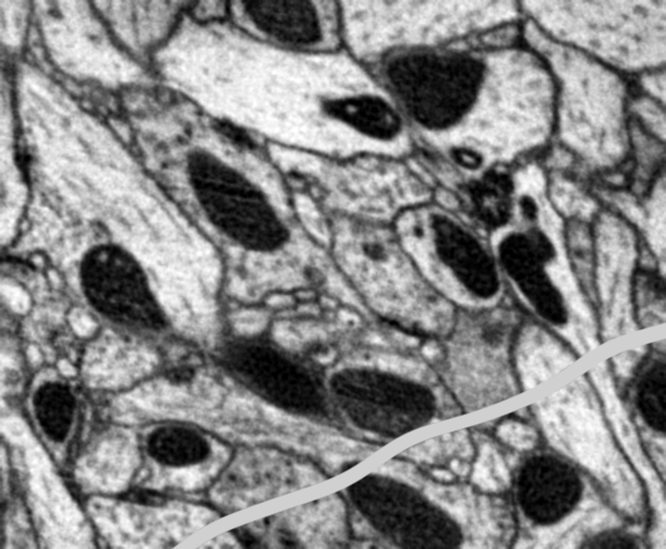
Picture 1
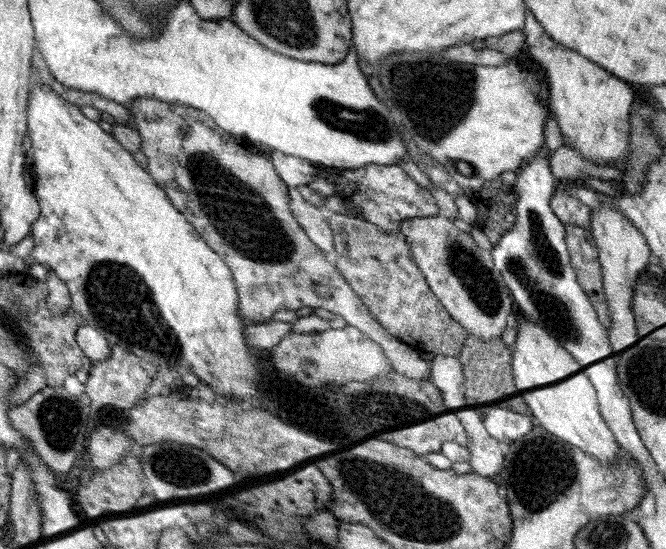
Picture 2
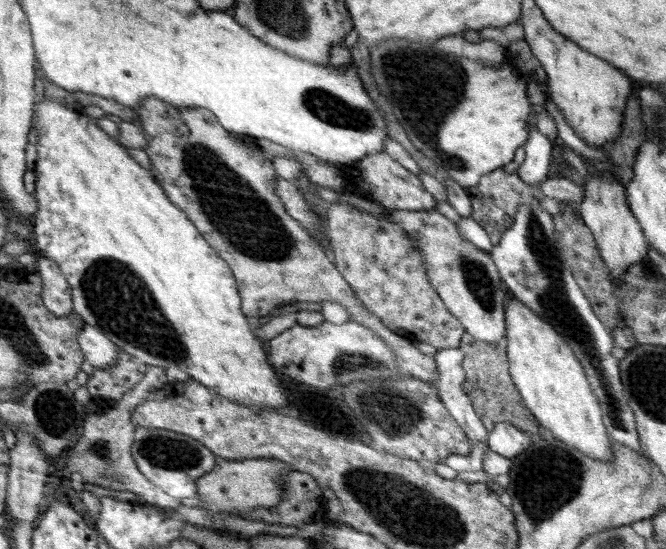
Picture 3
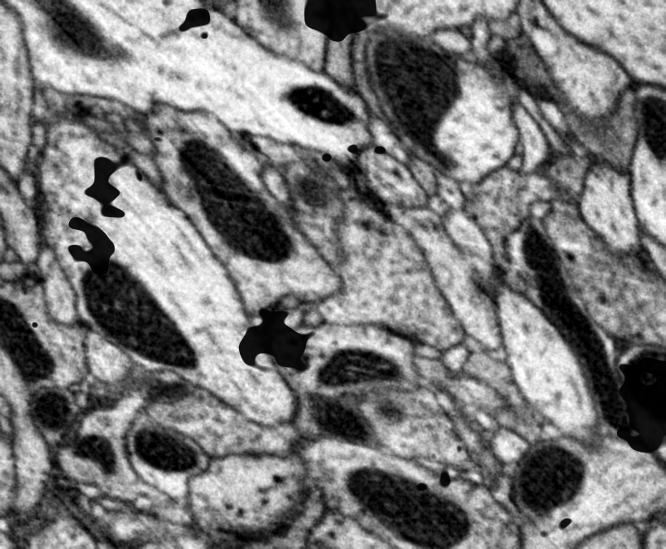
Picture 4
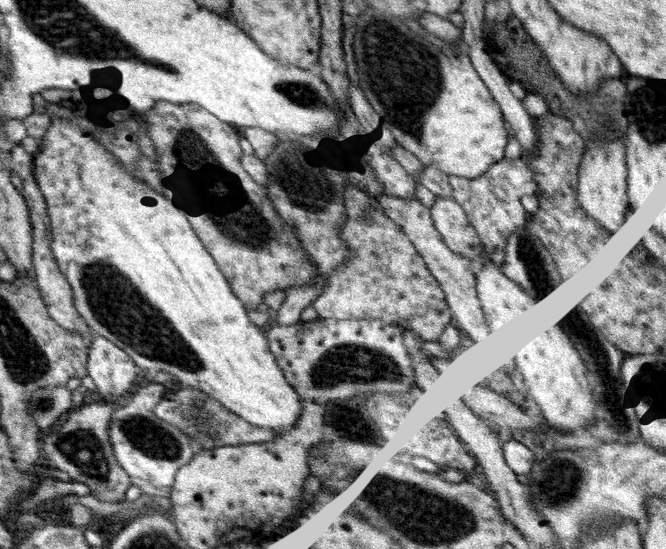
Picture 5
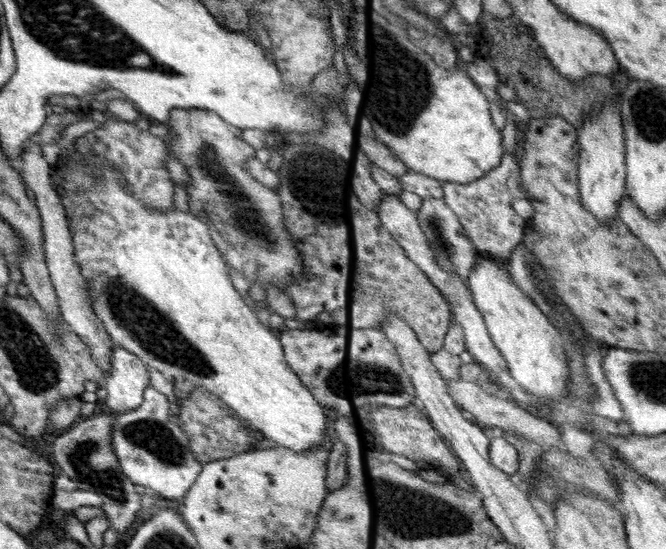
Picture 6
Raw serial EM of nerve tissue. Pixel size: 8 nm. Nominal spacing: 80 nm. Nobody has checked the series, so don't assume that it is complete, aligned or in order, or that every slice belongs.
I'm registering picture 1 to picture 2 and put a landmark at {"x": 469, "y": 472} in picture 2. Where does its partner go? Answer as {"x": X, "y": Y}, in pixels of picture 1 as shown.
{"x": 474, "y": 486}

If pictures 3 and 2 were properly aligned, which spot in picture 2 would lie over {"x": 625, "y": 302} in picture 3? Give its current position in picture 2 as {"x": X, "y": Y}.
{"x": 627, "y": 307}

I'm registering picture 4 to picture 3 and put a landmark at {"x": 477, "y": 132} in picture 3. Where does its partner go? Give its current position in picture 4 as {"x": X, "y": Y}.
{"x": 477, "y": 132}

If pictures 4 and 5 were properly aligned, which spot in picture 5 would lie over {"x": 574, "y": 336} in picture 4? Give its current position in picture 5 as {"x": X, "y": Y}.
{"x": 582, "y": 344}

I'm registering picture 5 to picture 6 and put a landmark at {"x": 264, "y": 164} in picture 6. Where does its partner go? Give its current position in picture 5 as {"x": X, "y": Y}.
{"x": 244, "y": 154}

